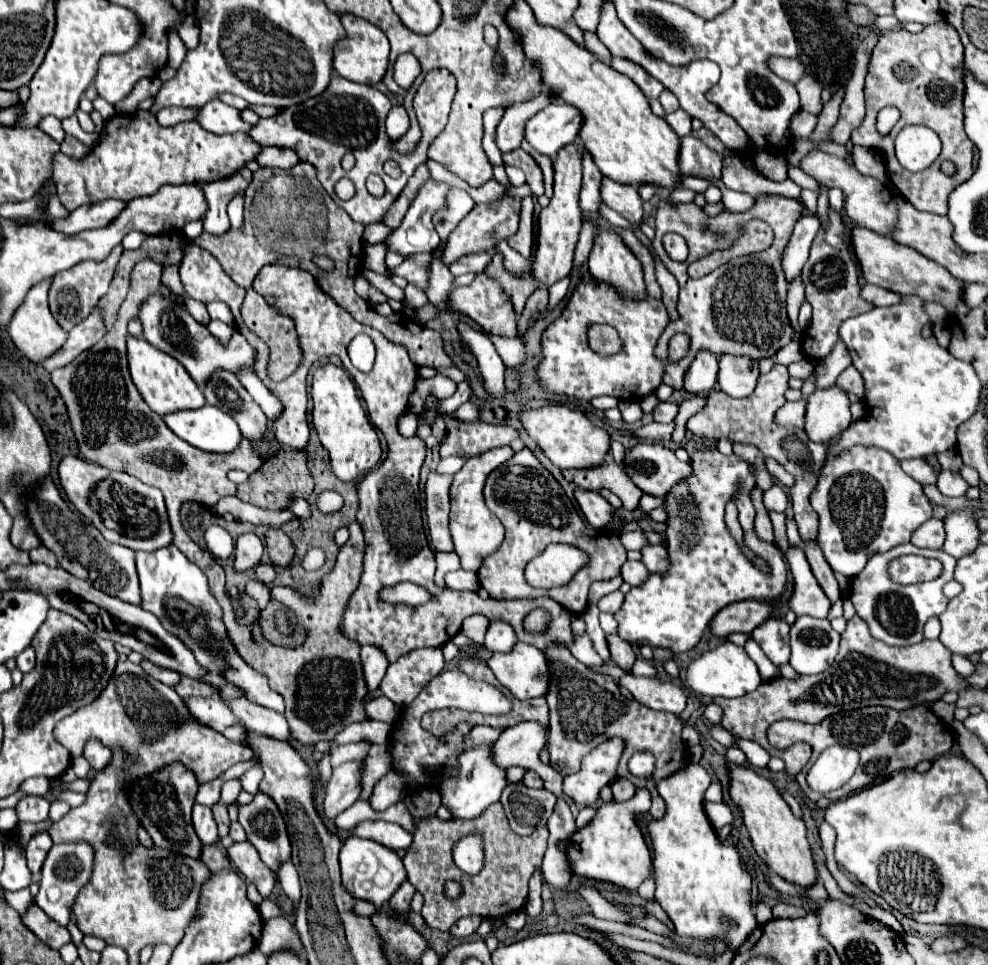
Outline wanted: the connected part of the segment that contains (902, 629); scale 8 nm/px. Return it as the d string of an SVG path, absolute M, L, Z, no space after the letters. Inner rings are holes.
M910 543L898 545L886 553L876 553L870 557L868 565L852 579L852 589L850 589L850 601L856 607L856 613L866 621L872 637L888 643L888 645L914 645L922 641L922 629L926 621L938 613L944 613L948 607L949 599L944 597L942 587L952 579L956 567L956 559L950 557L944 551L930 551L930 549L918 549ZM902 555L922 555L922 557L936 557L942 563L942 573L940 577L928 581L928 583L916 583L916 585L900 585L890 579L888 567L894 559Z

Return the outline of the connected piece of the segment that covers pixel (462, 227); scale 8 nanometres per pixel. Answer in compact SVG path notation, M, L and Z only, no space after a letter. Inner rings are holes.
M528 185L522 187L512 187L510 193L502 197L498 203L488 203L488 205L476 205L460 223L458 227L450 233L450 239L446 243L446 249L442 253L442 263L452 265L464 255L470 253L480 253L480 251L490 251L498 239L508 239L516 229L518 229L518 211L520 211L520 199L524 195L532 195Z

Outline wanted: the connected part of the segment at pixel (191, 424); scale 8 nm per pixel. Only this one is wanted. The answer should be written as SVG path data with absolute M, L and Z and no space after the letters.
M210 405L198 411L174 411L162 419L180 439L202 451L234 451L242 437L236 421L228 413L222 413L222 409Z

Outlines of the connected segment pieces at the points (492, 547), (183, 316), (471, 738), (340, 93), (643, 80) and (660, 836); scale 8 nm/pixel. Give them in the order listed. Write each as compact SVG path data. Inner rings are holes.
M506 445L490 449L482 455L470 457L464 463L464 467L454 475L454 481L450 487L450 505L452 505L452 509L450 509L450 533L452 533L452 541L454 541L454 551L458 553L464 571L476 573L480 569L482 561L490 553L494 553L504 541L504 527L486 507L484 497L482 497L482 487L484 487L488 473L494 471L498 465L502 465L512 455L514 455L514 449L506 447Z
M160 291L146 297L146 301L140 305L138 317L140 317L143 337L146 341L157 349L168 353L176 361L180 361L198 385L204 385L210 379L210 375L218 369L236 371L240 365L248 365L248 367L254 365L254 349L248 345L248 341L238 331L234 331L228 347L220 345L210 335L210 331L204 325L200 325L182 305L174 303L168 297L162 297Z
M474 727L470 729L470 733L464 737L464 751L466 749L472 749L472 747L478 747L478 745L484 745L484 743L490 743L490 741L496 741L498 735L502 733L502 729L492 729L492 727Z
M332 75L330 85L326 87L326 93L302 103L294 105L290 109L282 109L276 117L270 119L260 119L258 125L250 131L250 137L258 141L260 145L276 145L276 147L286 147L294 149L302 161L308 161L316 167L318 179L326 193L358 223L376 223L384 217L388 207L394 203L394 199L400 195L404 189L408 177L414 173L414 169L422 163L426 163L426 151L434 137L422 137L416 151L412 155L400 155L396 151L390 151L390 137L384 131L384 119L390 111L390 99L382 91L348 81L344 77ZM346 153L356 153L356 165L352 171L342 171L340 161ZM386 161L396 161L402 169L402 181L394 181L384 173L384 163ZM370 173L376 173L384 179L386 183L386 195L382 199L372 197L366 191L366 177ZM348 177L356 185L356 195L350 201L340 201L334 193L334 185L342 179Z
M614 57L610 65L612 65L618 73L630 77L630 79L642 89L642 93L646 95L648 101L658 99L658 95L664 91L664 87L660 85L660 81L656 81L652 75L648 75L640 65L636 65L636 63L632 63L632 61L626 61L626 59L620 59L620 57Z
M686 765L678 773L658 781L658 793L666 803L664 819L650 823L656 871L656 901L668 913L680 937L726 937L732 949L758 925L750 901L750 875L732 845L722 845L702 811L702 797L710 777L702 765Z

